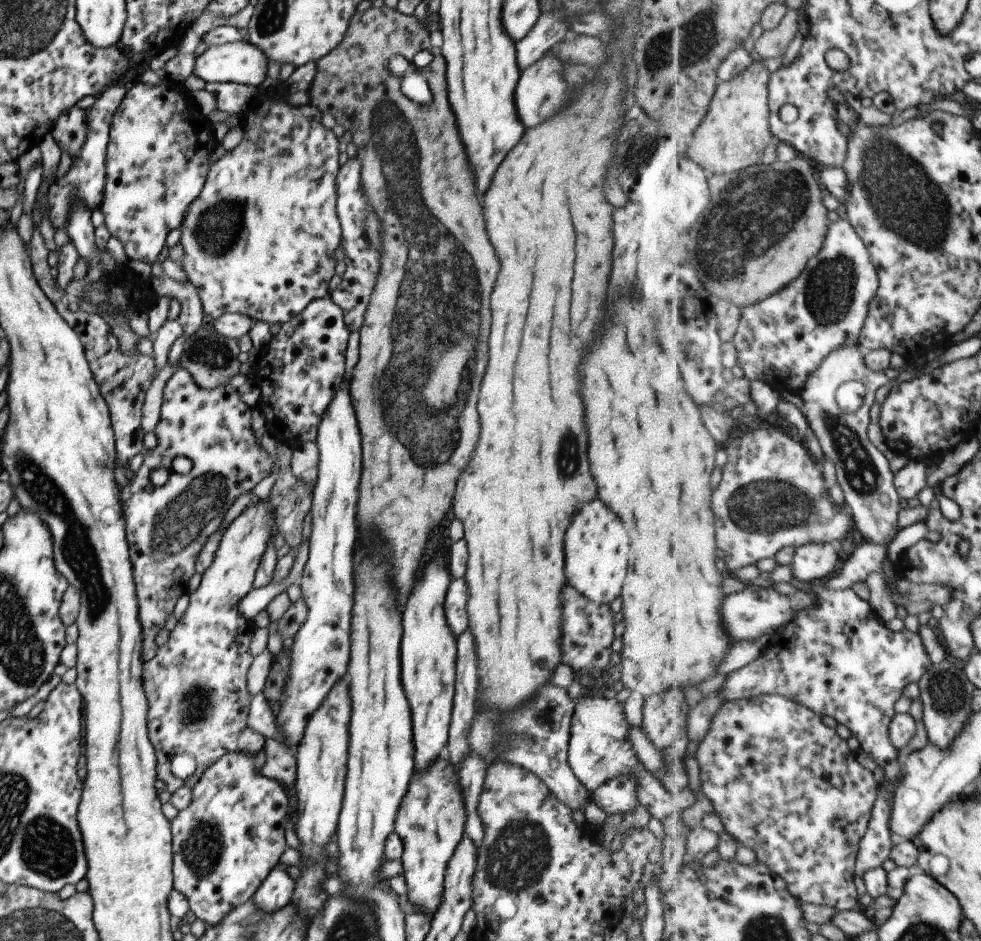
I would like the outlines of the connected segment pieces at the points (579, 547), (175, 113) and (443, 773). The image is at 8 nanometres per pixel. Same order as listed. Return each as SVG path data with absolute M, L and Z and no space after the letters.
M593 498L577 508L577 512L569 520L569 526L565 528L563 548L565 548L563 574L567 584L571 584L577 592L597 604L609 606L615 596L620 596L627 568L629 540L621 520L605 504Z
M163 75L160 84L151 86L139 81L125 91L123 98L119 101L117 110L113 113L108 130L108 143L105 151L104 164L104 187L102 199L97 208L104 215L104 225L110 236L117 238L121 243L127 260L140 260L149 264L155 262L157 256L159 256L159 252L161 252L163 246L165 246L164 242L167 233L180 228L185 211L191 202L197 198L199 191L204 185L206 174L210 166L207 157L210 154L210 151L213 150L215 146L219 145L219 142L215 140L212 125L212 122L207 119L207 117L198 109L198 106L193 102L189 91L184 88L183 84L173 82Z
M437 758L435 764L429 764L423 772L411 774L411 782L407 784L395 814L393 832L403 842L403 854L399 861L407 888L406 897L425 912L435 912L439 906L445 864L463 834L463 822L463 798L457 786L455 770L447 758Z

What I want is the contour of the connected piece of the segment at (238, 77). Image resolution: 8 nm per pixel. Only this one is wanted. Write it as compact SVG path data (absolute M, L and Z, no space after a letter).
M239 39L235 42L207 47L198 57L194 58L192 75L198 76L204 83L237 83L258 87L265 80L265 68L268 58L248 40Z

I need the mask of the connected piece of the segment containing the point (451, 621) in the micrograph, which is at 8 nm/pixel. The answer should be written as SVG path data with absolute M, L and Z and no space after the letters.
M461 578L451 580L447 594L445 594L445 618L451 628L451 632L457 636L467 626L467 612L465 612L465 600L467 600L467 586Z

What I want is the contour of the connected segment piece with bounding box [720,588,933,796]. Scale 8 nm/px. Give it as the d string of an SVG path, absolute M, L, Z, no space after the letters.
M852 588L818 591L817 600L810 607L801 609L783 634L779 642L764 650L764 653L742 669L726 675L721 694L724 700L750 699L759 695L781 695L807 706L821 716L832 716L838 723L847 725L860 743L860 750L867 751L884 771L881 788L890 793L898 790L905 768L899 749L893 744L890 724L897 714L896 705L903 698L905 686L919 682L933 666L922 636L918 631L893 631L875 615L873 608Z

